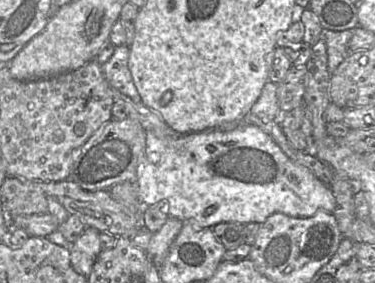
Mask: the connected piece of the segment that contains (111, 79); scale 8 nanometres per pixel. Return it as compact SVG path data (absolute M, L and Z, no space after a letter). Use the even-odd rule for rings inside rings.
M125 44L116 47L110 59L102 65L102 71L112 88L130 97L135 103L141 103L141 97L128 67L129 57L129 46Z

